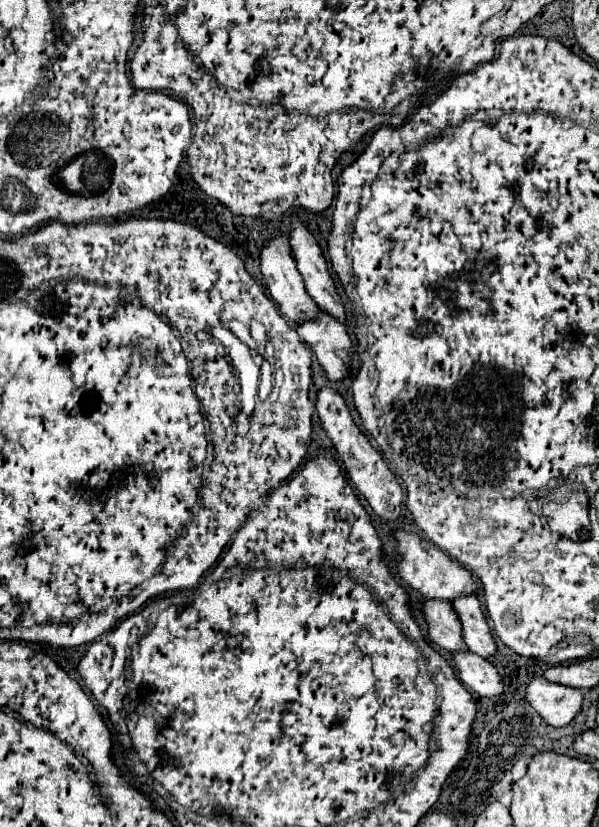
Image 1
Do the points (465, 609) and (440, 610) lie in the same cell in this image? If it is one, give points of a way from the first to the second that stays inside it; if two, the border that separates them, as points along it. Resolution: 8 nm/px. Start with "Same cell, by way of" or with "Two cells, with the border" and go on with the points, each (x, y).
Two cells, with the border (452, 602), (452, 607), (461, 623), (461, 636), (464, 638), (468, 650)

